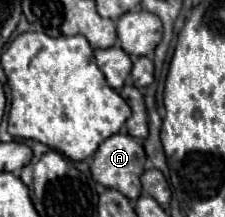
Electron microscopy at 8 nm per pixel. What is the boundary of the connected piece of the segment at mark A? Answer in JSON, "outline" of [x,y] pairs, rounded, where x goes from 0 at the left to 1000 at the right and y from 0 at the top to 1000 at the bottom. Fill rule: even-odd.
{"outline":[[[529,608],[431,682],[404,747],[404,802],[440,848],[547,885],[573,922],[609,922],[627,903],[618,811],[644,783],[636,765],[636,673],[591,627]]]}

